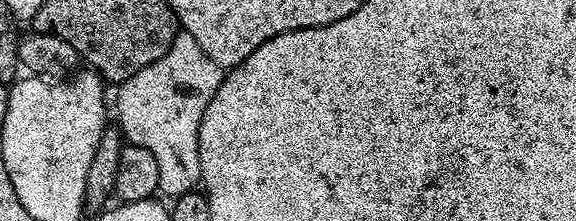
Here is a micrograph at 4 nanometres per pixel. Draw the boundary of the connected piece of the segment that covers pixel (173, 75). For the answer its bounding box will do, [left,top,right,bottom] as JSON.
[116,32,223,195]

